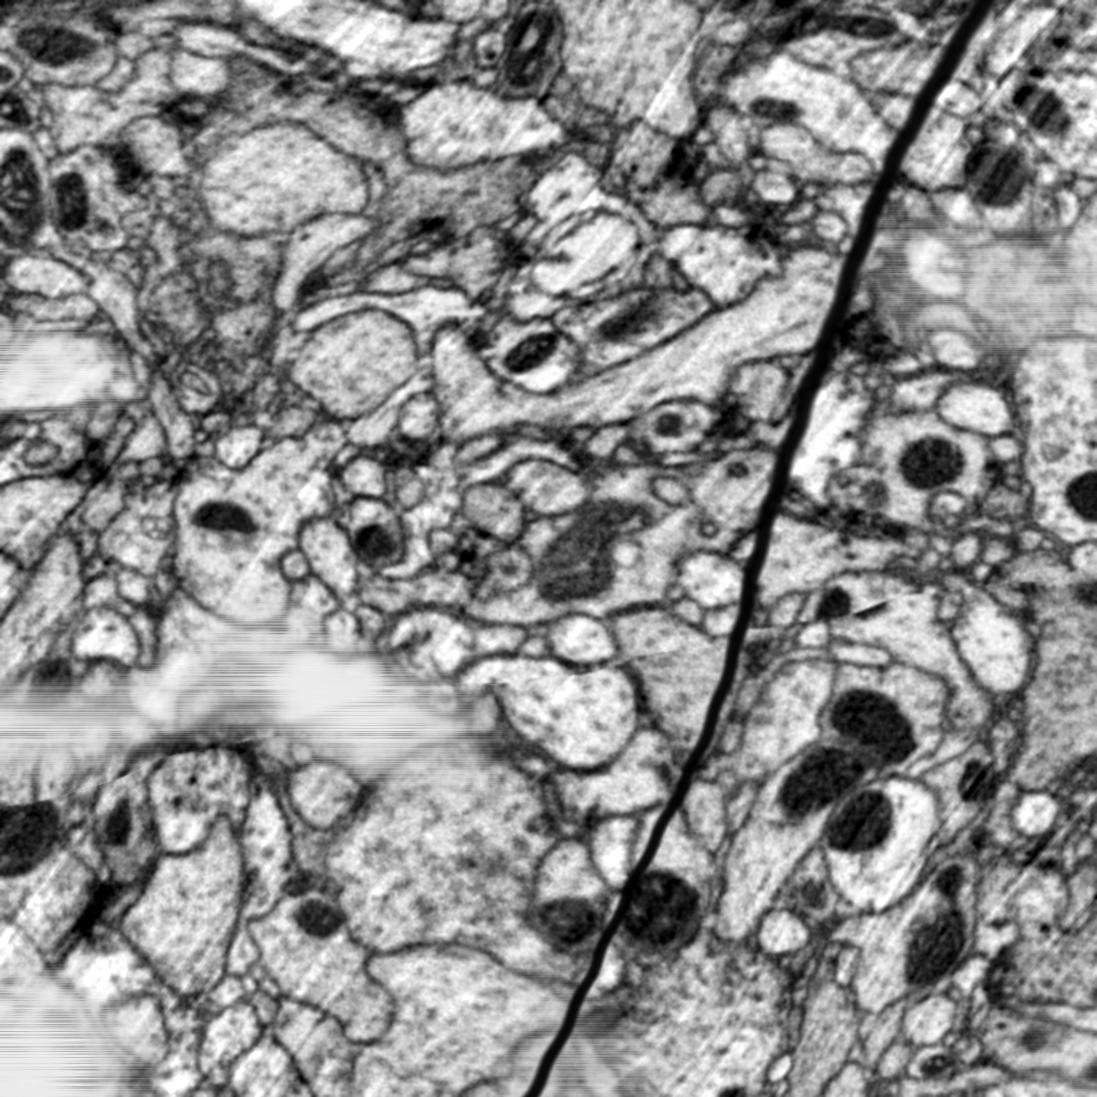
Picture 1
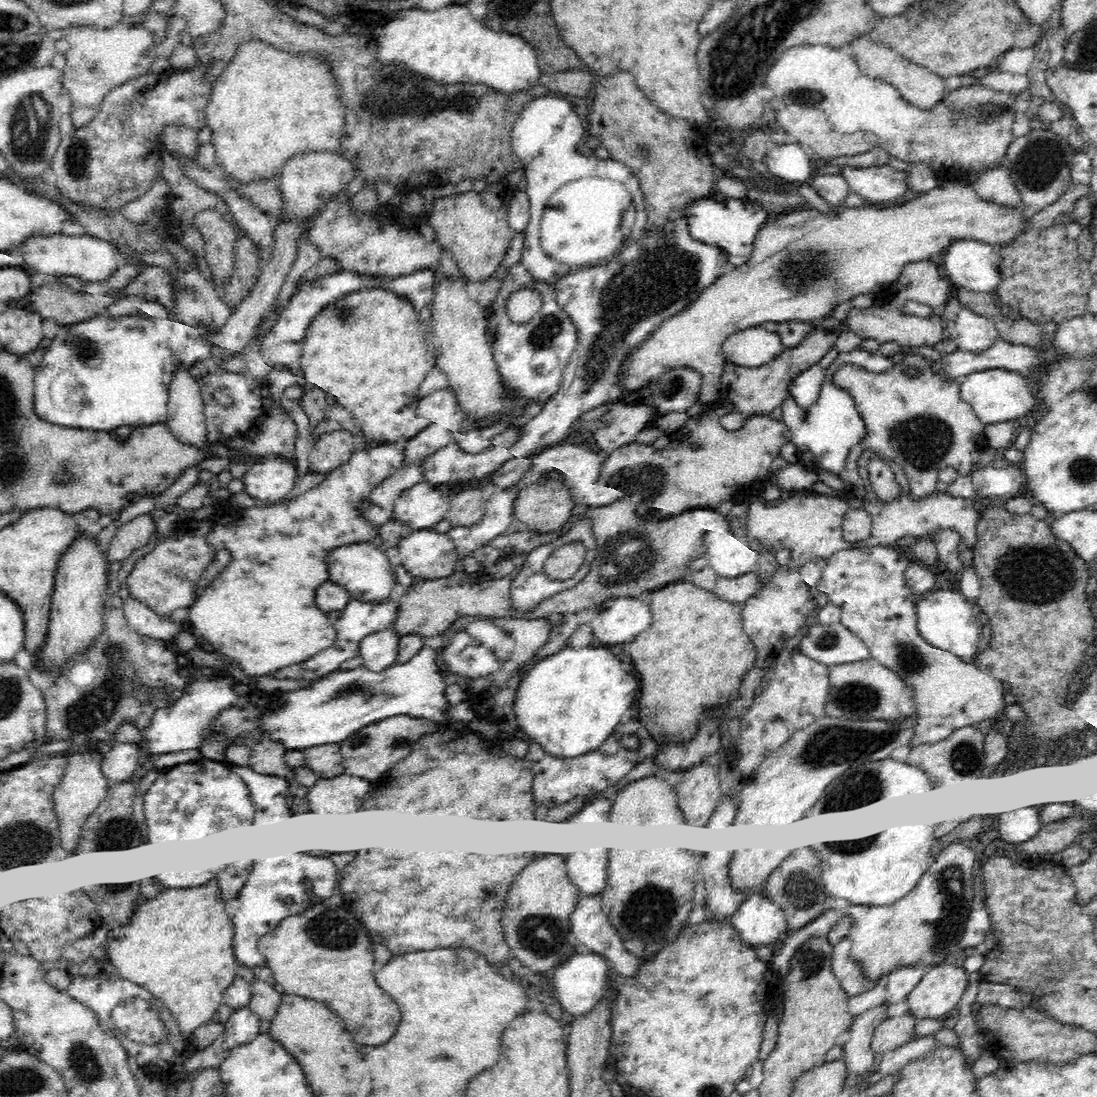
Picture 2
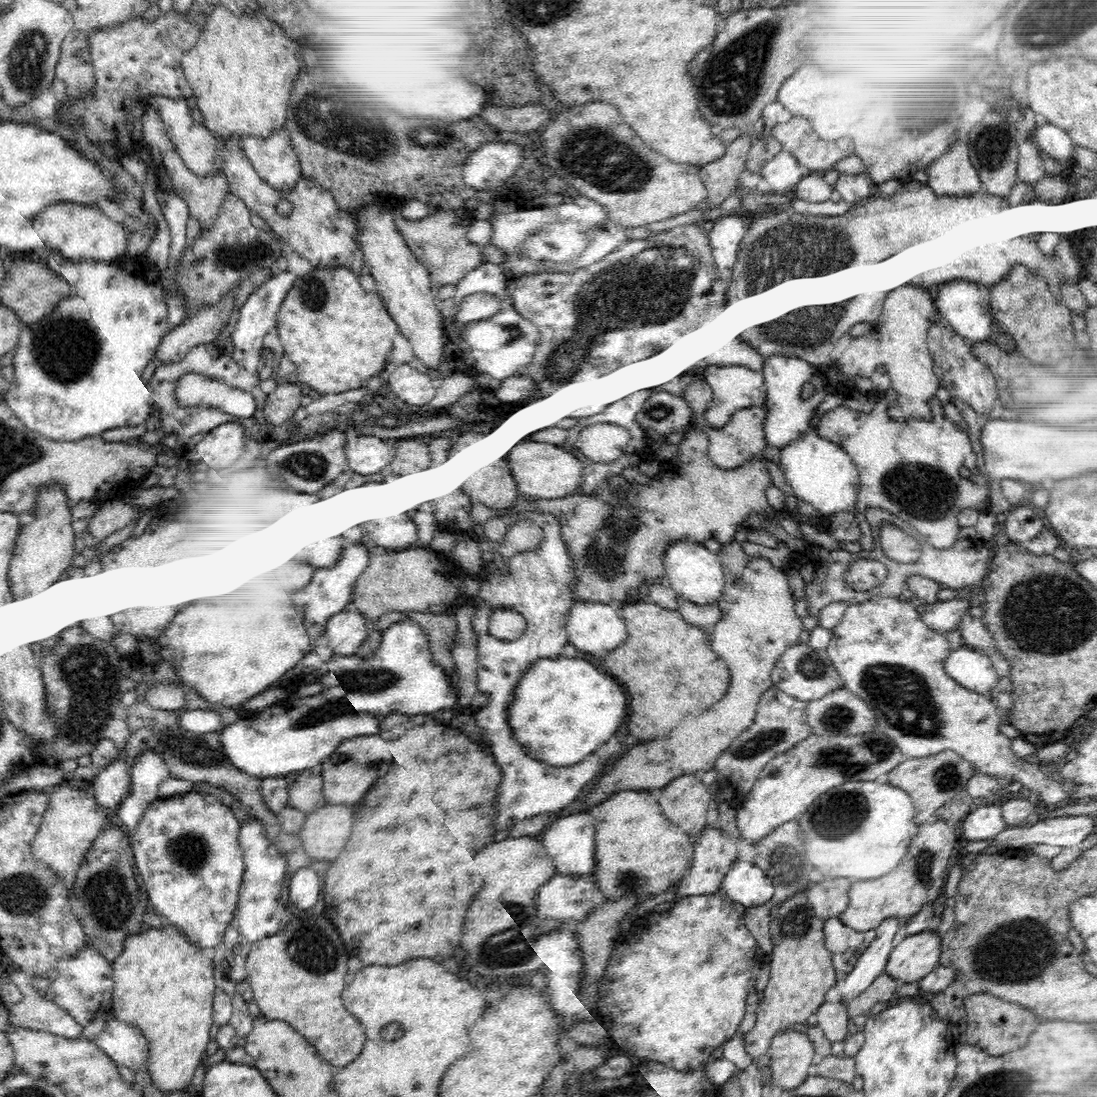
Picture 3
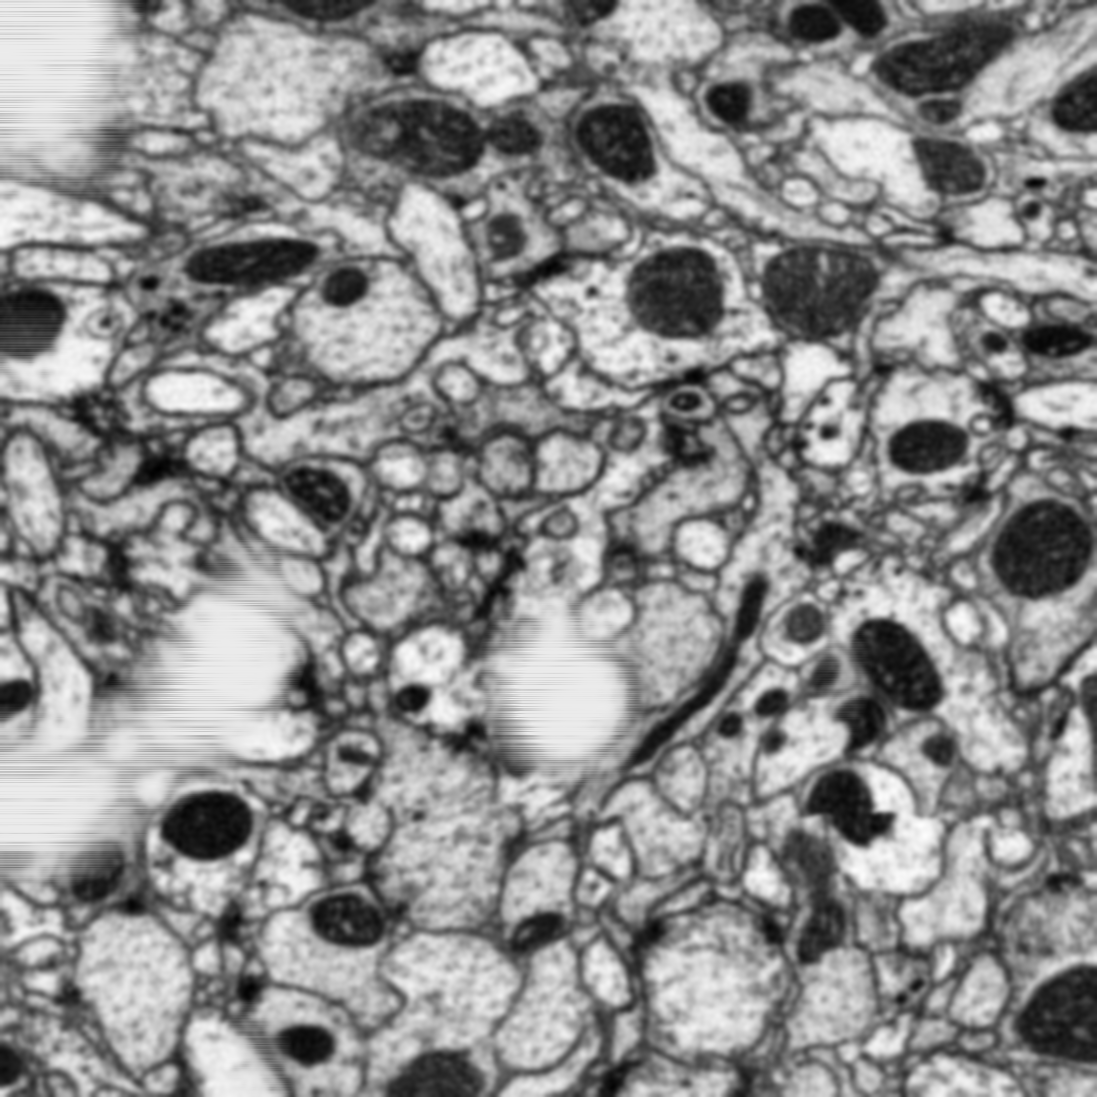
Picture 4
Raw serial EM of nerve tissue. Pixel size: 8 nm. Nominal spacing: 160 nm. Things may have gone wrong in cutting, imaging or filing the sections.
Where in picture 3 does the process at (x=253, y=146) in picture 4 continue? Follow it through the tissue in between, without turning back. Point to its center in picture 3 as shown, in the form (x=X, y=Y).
(x=277, y=163)

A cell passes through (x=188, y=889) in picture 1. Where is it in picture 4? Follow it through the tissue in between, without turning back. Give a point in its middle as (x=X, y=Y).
(x=130, y=971)

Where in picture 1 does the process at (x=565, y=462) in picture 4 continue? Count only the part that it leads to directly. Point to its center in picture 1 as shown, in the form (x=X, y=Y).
(x=547, y=489)

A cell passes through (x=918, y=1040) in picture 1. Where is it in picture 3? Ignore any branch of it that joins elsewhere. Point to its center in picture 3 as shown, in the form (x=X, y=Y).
(x=915, y=958)

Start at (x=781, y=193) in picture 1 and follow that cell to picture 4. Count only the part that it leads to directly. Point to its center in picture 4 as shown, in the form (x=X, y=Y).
(x=798, y=191)

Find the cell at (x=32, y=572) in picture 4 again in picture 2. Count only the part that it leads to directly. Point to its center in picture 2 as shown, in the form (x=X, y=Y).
(x=0, y=627)

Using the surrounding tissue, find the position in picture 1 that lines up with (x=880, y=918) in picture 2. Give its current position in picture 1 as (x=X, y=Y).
(x=884, y=922)

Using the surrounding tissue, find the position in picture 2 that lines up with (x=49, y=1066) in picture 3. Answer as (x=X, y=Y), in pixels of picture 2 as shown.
(x=37, y=1035)

